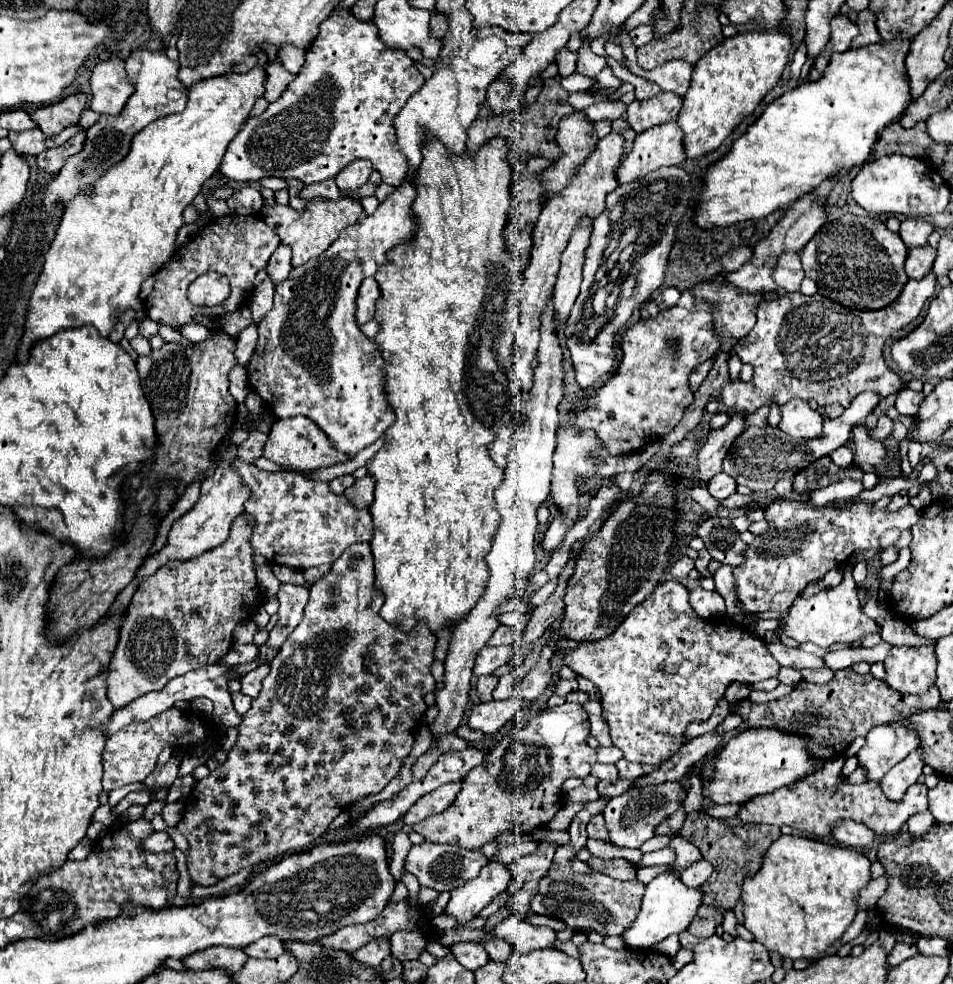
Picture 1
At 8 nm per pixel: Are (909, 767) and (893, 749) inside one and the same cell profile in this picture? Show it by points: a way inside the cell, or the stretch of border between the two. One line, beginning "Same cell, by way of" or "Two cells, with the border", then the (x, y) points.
Two cells, with the border (880, 783), (880, 780), (898, 762), (904, 760), (910, 752), (920, 747)

